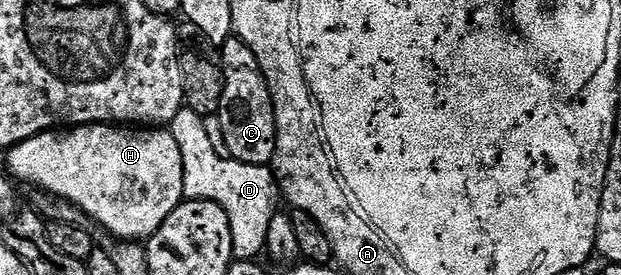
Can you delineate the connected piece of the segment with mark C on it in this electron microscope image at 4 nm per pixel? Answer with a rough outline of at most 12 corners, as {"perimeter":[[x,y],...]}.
{"perimeter":[[224,42],[227,156],[271,166],[276,104],[256,54]]}

